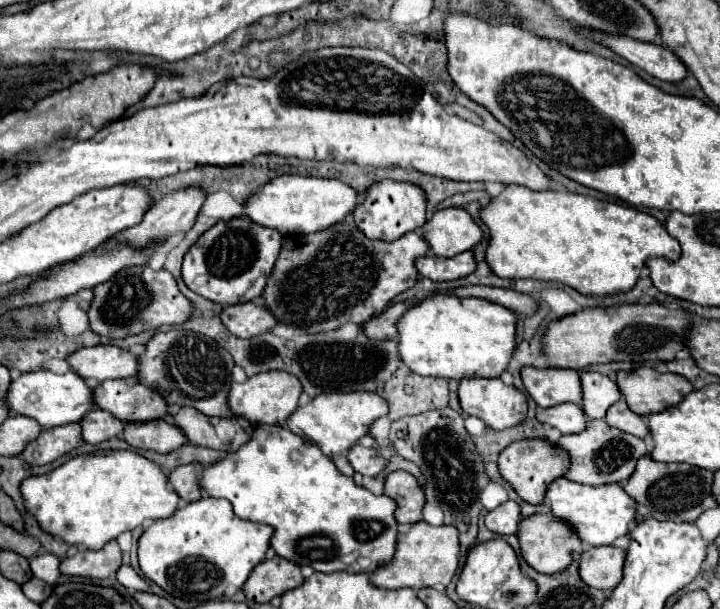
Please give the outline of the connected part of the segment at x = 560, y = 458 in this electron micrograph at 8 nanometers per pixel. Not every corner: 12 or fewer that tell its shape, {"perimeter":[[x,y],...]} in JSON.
{"perimeter":[[518,440],[498,458],[500,476],[528,504],[568,470],[548,440]]}

